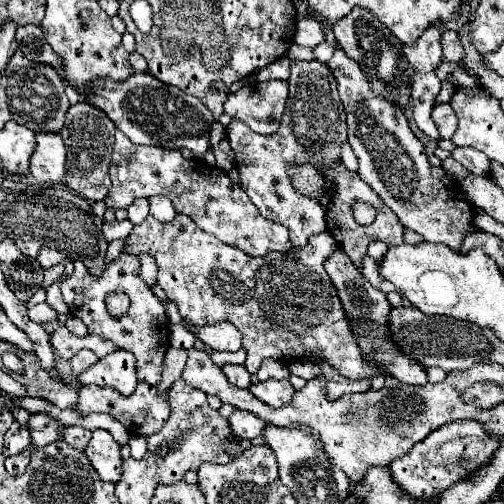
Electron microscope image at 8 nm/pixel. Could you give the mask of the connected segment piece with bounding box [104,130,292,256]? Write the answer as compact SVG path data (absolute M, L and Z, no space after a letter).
M116 130L116 144L110 162L110 196L104 200L108 208L126 210L140 196L166 196L178 214L192 218L204 232L214 234L220 242L240 248L248 256L264 256L268 252L288 252L292 248L282 224L258 216L254 204L226 172L208 166L204 160L186 160L180 150L132 144L124 132Z

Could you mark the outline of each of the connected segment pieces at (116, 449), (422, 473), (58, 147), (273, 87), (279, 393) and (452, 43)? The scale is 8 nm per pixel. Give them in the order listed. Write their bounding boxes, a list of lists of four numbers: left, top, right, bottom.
[[84,430,122,482],[390,422,498,498],[30,132,66,182],[224,80,288,134],[250,380,295,408],[440,30,462,62]]

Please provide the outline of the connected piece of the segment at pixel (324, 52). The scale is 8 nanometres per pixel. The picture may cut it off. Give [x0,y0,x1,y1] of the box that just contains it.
[314,42,334,64]

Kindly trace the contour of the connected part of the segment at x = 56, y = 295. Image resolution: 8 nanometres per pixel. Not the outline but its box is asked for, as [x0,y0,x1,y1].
[46,280,70,316]

